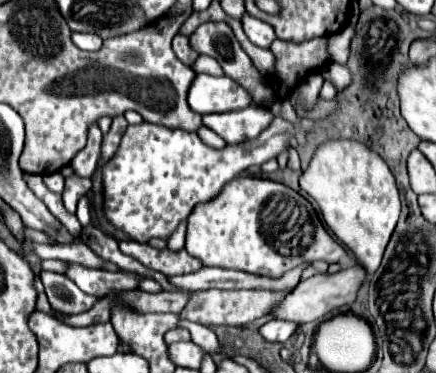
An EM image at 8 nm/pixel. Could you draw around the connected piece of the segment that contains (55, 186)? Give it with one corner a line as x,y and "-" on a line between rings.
59,172
47,174
47,176
45,176
45,186
47,186
51,192
55,192
55,194
63,194
65,180
63,180
63,176
61,176

